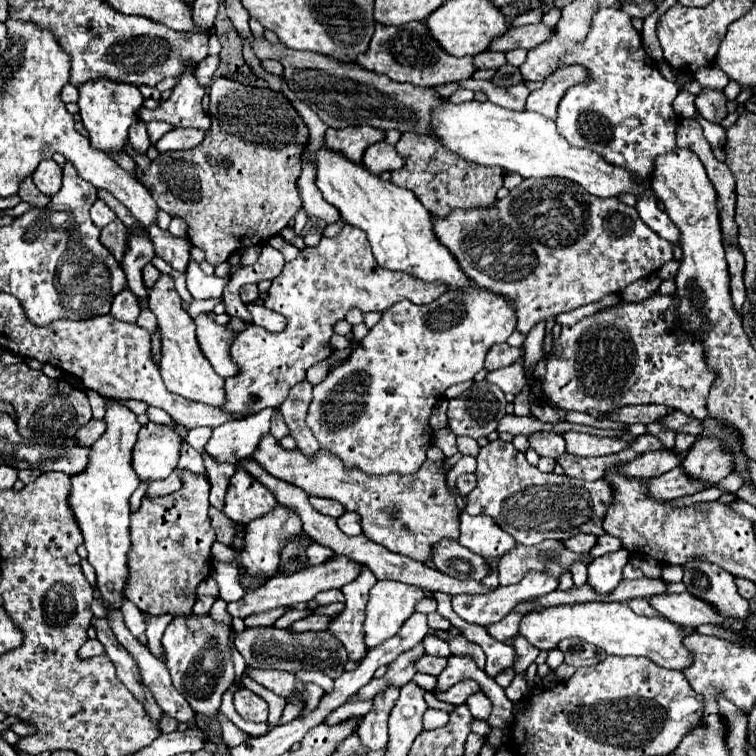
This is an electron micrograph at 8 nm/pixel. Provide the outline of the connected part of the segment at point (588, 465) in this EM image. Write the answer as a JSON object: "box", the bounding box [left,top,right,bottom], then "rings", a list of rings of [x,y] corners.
{"box":[558,449,639,481],"rings":[[[631,449],[623,450],[617,454],[614,453],[614,455],[606,455],[606,457],[578,457],[578,455],[572,455],[572,453],[564,453],[564,455],[558,457],[558,463],[562,465],[564,473],[568,473],[570,477],[594,481],[594,479],[604,477],[604,471],[606,471],[608,465],[632,461],[639,455]]]}

